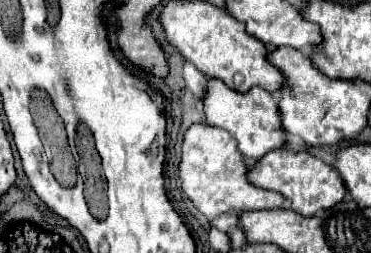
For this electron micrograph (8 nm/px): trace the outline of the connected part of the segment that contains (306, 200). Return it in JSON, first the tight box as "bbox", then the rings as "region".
{"bbox":[249,149,347,217],"region":[[[275,149],[269,151],[255,167],[249,169],[249,181],[263,189],[273,189],[285,197],[285,205],[303,217],[313,217],[321,209],[331,209],[347,195],[347,187],[335,167],[329,167],[309,151]]]}

